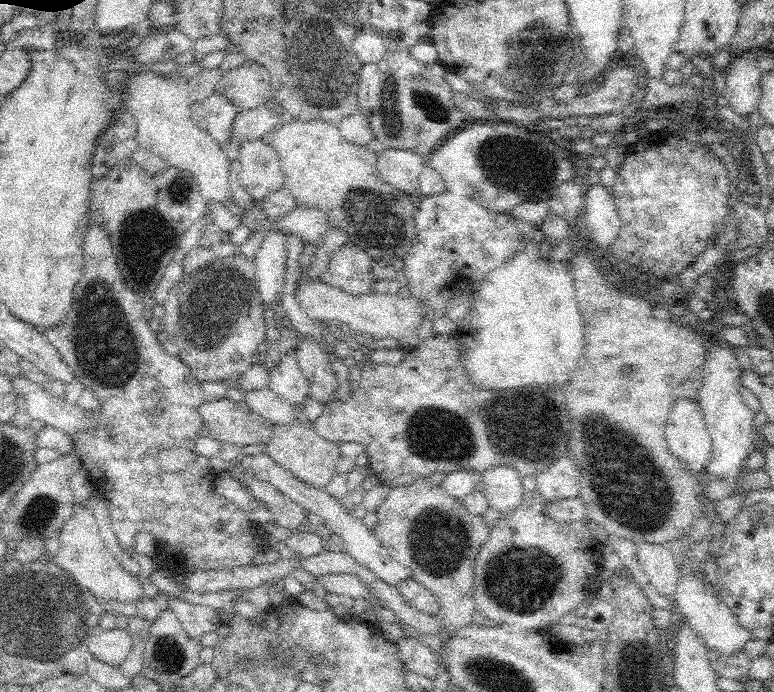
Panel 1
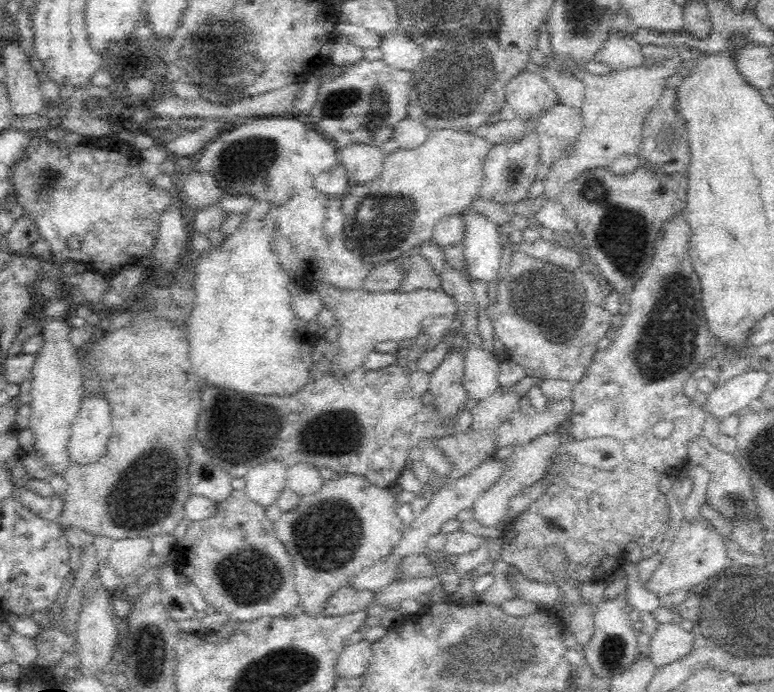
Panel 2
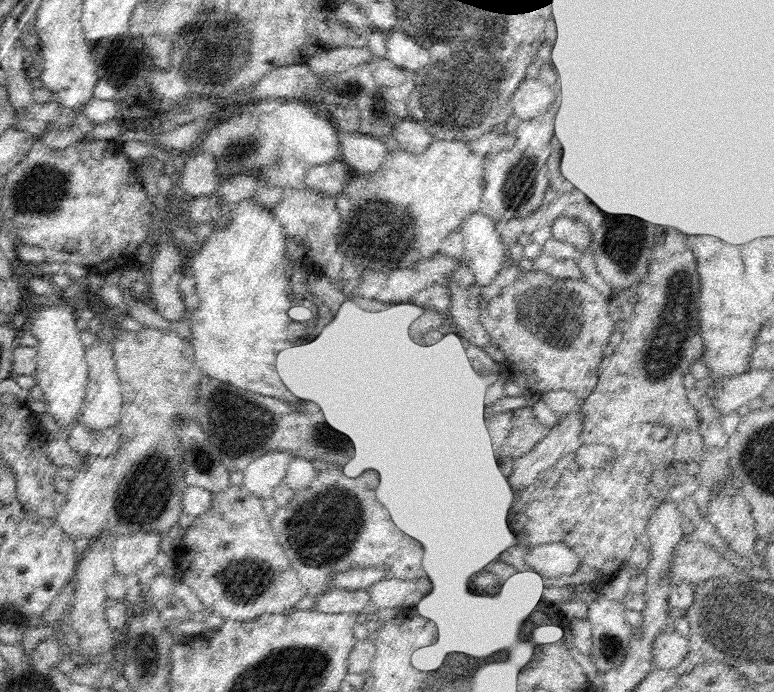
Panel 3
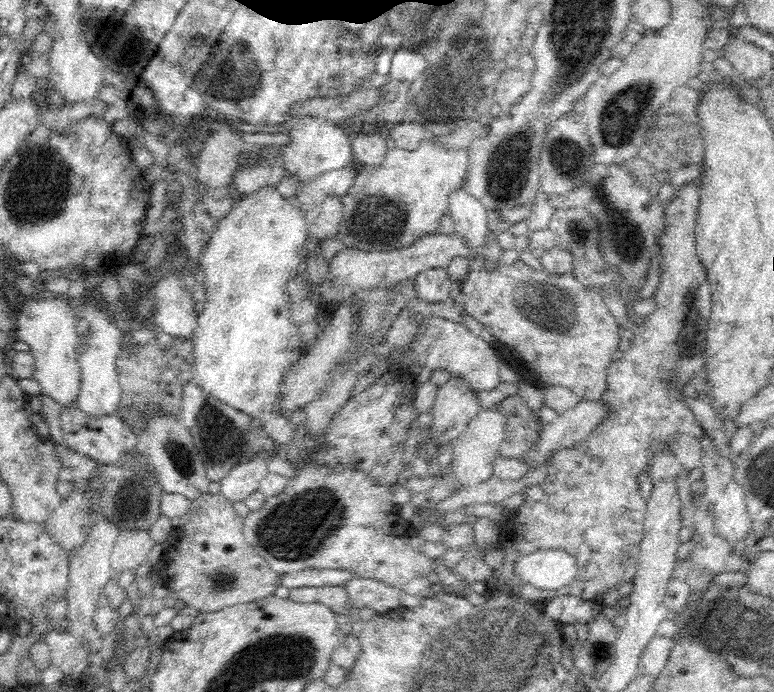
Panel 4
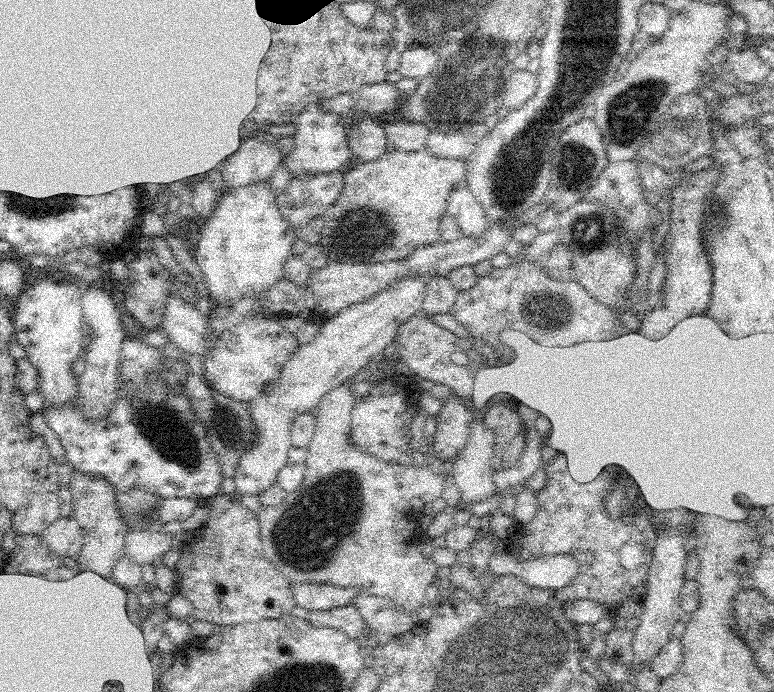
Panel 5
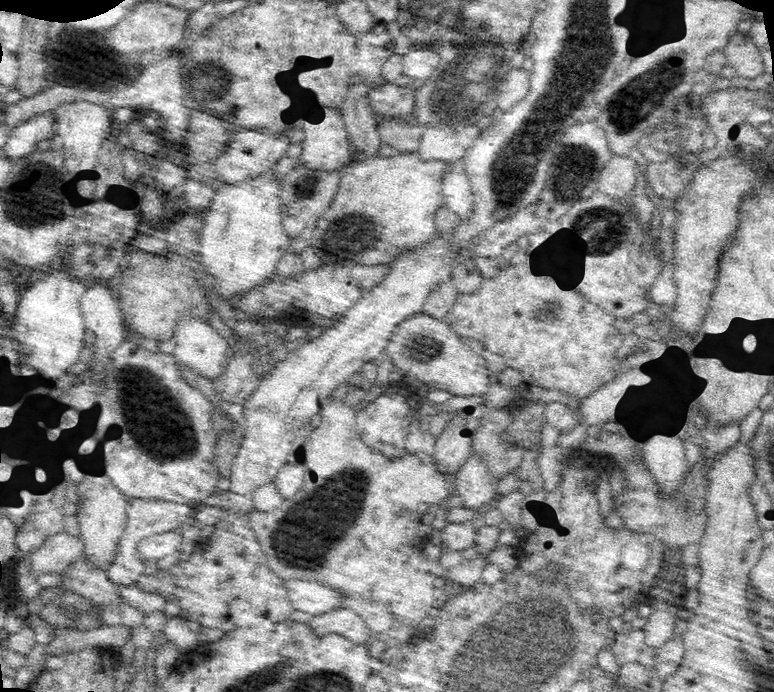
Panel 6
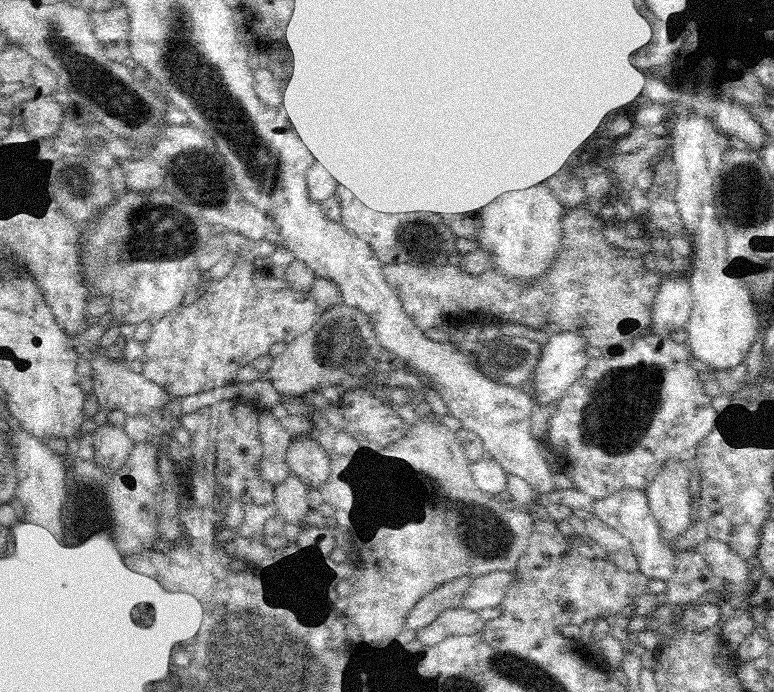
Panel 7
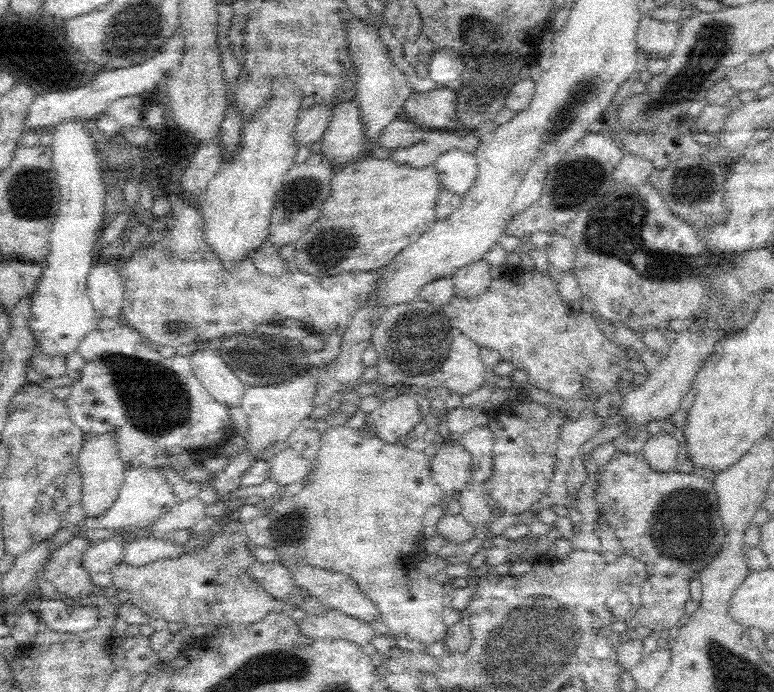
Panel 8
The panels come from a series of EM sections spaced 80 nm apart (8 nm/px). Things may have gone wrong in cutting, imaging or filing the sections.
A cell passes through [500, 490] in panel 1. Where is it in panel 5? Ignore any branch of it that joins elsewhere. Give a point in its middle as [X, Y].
[351, 340]

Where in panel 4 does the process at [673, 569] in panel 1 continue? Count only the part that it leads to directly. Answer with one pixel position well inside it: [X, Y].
[129, 551]

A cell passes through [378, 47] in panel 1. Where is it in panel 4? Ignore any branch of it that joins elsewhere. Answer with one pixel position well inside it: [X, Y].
[405, 66]

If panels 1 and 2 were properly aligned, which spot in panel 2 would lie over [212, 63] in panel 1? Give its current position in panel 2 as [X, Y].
[564, 71]

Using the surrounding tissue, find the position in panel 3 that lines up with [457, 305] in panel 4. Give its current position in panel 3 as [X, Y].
[463, 324]

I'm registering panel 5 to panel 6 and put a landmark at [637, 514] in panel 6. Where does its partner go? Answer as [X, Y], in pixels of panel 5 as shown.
[634, 518]

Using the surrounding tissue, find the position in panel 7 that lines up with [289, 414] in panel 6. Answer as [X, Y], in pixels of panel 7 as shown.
[479, 413]

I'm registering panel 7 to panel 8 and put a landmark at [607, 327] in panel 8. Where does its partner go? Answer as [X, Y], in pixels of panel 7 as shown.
[161, 322]

